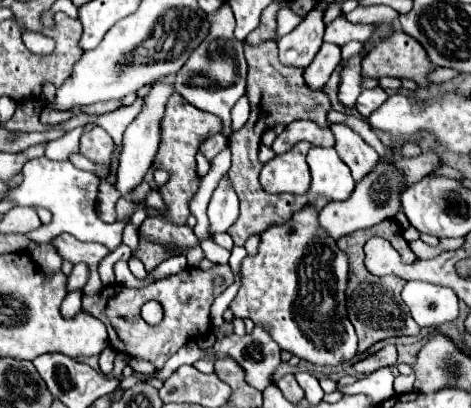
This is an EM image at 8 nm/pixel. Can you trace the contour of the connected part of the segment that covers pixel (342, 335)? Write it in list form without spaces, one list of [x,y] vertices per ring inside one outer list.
[[[306,204],[286,224],[270,226],[260,234],[258,252],[254,256],[246,256],[240,264],[242,284],[228,308],[232,310],[234,318],[250,318],[254,324],[264,326],[280,350],[288,350],[316,366],[338,366],[352,360],[358,348],[358,338],[346,312],[348,256],[336,246],[336,240],[328,232],[320,230],[316,218],[318,210],[312,204]]]

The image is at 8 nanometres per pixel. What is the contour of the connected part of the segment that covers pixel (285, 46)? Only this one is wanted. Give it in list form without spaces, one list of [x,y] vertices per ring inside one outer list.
[[[310,10],[306,18],[300,22],[298,28],[294,28],[290,34],[282,36],[278,40],[280,50],[280,62],[294,68],[308,68],[314,60],[316,52],[322,46],[324,36],[324,22],[322,22],[320,10]]]

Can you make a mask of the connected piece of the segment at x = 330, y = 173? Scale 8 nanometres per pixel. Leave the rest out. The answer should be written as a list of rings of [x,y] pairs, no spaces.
[[[310,148],[308,166],[312,172],[308,194],[312,198],[324,194],[332,200],[346,200],[352,194],[356,182],[334,148]]]

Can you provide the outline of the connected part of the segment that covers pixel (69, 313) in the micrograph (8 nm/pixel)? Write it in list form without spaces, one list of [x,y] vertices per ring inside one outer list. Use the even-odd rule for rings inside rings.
[[[70,292],[62,304],[62,316],[74,318],[80,312],[80,300],[82,300],[82,292]]]

